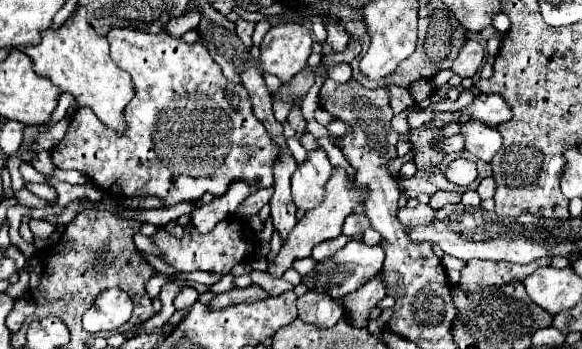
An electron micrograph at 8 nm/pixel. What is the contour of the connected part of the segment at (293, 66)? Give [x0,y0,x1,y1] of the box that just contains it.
[260,22,312,84]

